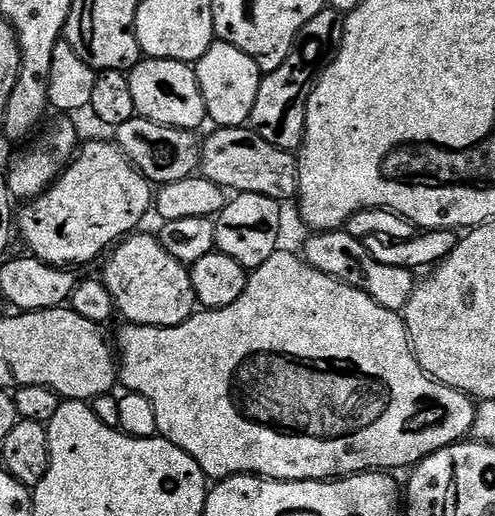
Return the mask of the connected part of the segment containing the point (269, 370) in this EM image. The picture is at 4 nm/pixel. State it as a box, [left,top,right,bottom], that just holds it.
[114,251,477,481]

